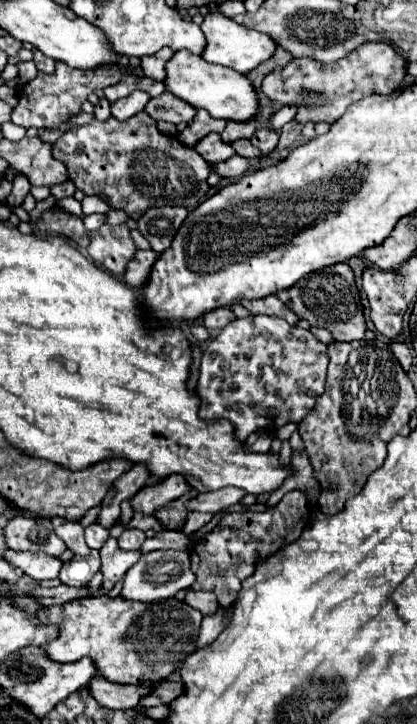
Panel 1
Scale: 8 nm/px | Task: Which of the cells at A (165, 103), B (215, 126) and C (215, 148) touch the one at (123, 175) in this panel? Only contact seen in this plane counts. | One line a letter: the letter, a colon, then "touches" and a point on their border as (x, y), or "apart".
A: touches (149, 115)
B: touches (183, 142)
C: touches (202, 157)

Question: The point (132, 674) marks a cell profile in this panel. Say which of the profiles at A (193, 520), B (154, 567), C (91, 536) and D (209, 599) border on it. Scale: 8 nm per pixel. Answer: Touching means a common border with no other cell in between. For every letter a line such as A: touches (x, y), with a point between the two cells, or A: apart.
A: apart
B: touches (143, 601)
C: apart
D: touches (193, 608)

